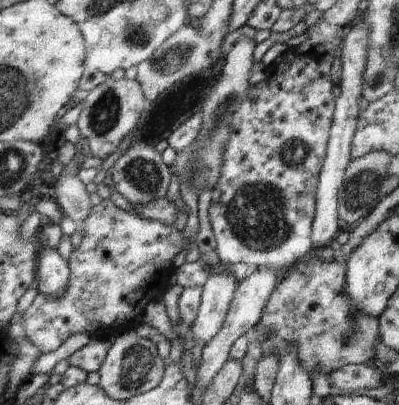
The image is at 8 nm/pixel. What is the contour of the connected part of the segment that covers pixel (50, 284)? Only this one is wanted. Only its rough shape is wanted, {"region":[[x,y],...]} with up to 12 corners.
{"region":[[56,248],[38,260],[38,292],[62,300],[72,268]]}

